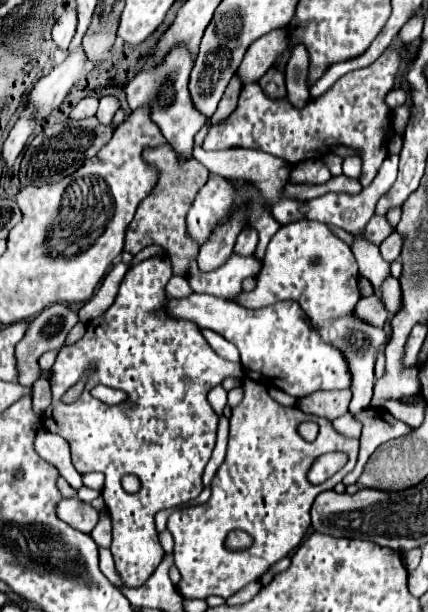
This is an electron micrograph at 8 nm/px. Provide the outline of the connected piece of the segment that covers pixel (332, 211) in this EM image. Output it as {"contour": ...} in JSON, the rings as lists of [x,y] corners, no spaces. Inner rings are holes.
{"contour":[[[388,155],[388,157],[392,157],[392,159],[384,159],[386,161],[382,165],[384,169],[380,169],[376,179],[366,189],[362,189],[360,193],[356,193],[356,195],[352,195],[352,193],[328,193],[324,197],[318,197],[316,201],[306,201],[306,203],[302,203],[302,201],[284,201],[284,205],[280,205],[280,211],[272,211],[274,217],[282,225],[292,223],[292,221],[300,221],[300,219],[312,219],[312,221],[320,221],[320,223],[330,223],[330,225],[342,227],[342,229],[346,229],[348,233],[354,233],[354,235],[360,233],[366,227],[366,223],[372,219],[380,195],[386,195],[386,191],[390,189],[390,185],[396,179],[394,171],[398,169],[398,155]],[[386,167],[390,167],[390,173],[388,173]]]}

